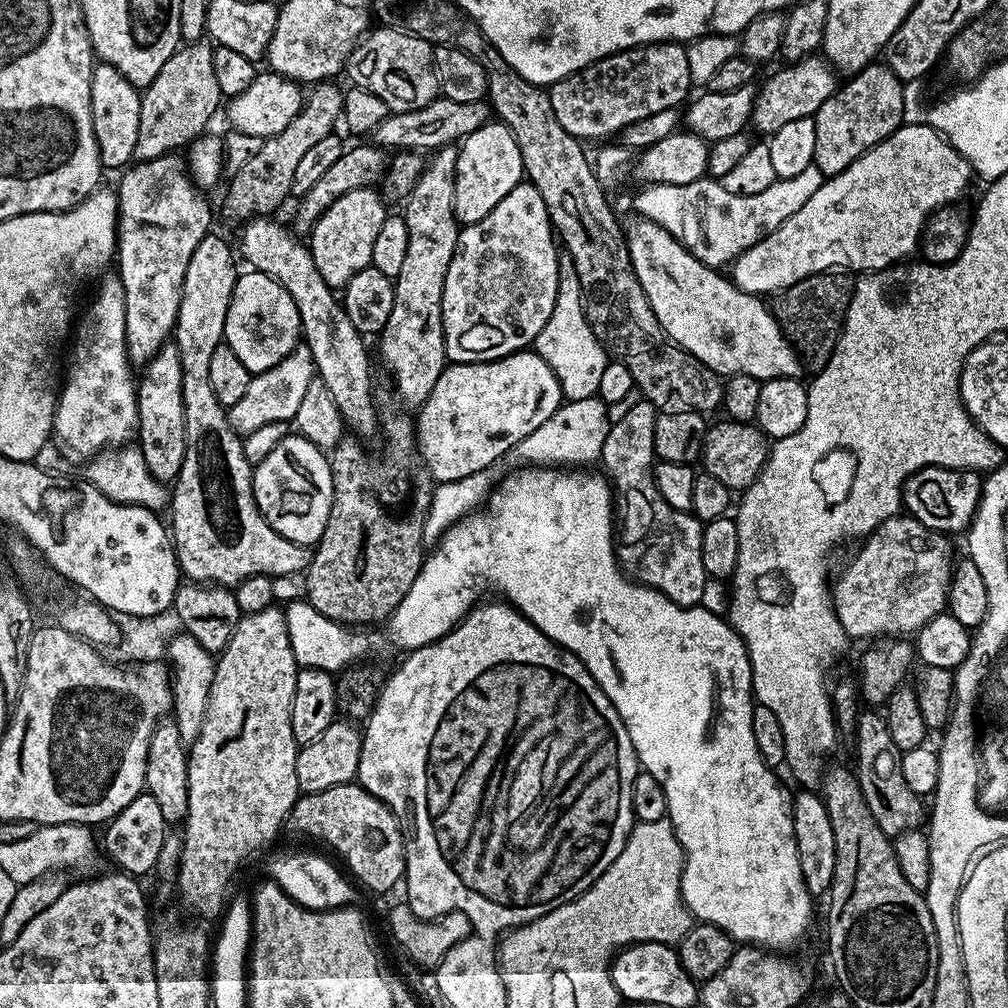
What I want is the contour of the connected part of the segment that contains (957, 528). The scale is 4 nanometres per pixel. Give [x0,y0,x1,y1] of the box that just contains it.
[902,468,982,534]

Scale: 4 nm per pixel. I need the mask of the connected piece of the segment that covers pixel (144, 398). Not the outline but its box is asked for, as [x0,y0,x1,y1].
[136,343,186,486]

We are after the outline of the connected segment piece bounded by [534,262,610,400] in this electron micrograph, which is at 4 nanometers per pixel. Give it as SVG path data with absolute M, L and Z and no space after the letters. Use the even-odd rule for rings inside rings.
M571 262L561 263L560 285L558 298L554 302L554 314L550 314L546 326L542 326L542 330L536 336L534 350L548 363L550 370L554 370L564 400L590 398L596 395L598 382L602 379L602 370L606 370L610 357L590 330L588 320L584 316L580 279L576 267Z

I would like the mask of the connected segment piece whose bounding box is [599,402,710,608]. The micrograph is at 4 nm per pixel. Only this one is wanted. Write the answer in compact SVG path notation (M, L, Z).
M641 402L636 404L624 415L619 422L608 425L606 442L602 442L599 463L604 464L602 469L611 489L614 501L614 543L616 545L616 559L620 567L637 584L644 584L648 588L658 590L668 600L680 604L683 608L699 605L702 598L703 584L710 578L704 573L702 566L702 534L704 533L701 521L691 512L674 510L656 485L654 471L658 461L654 450L654 422L656 409L653 404Z

